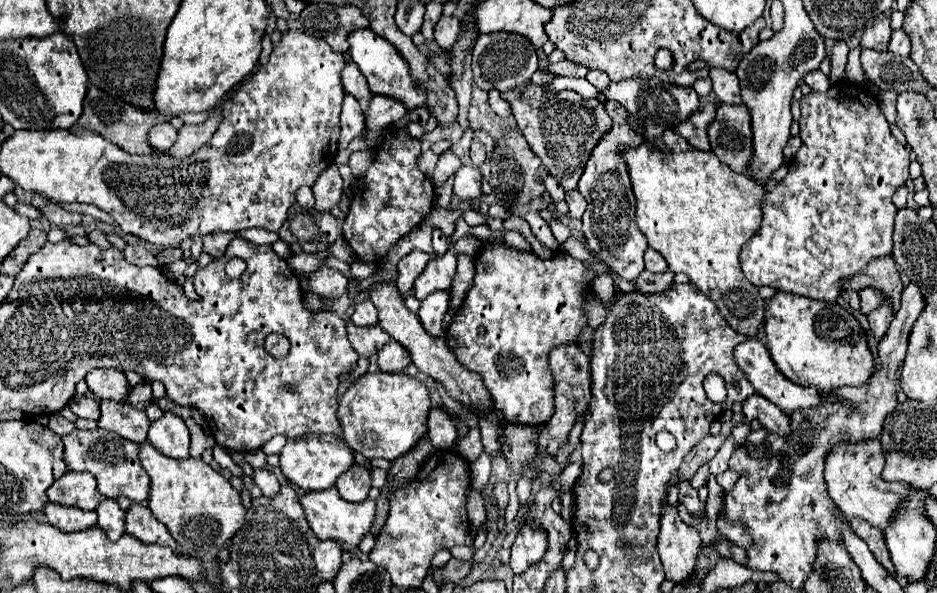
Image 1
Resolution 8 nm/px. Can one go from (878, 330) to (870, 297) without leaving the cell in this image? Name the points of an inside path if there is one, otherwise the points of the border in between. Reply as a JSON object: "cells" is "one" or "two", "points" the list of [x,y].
{"cells":"two","points":[[867,315],[869,315],[871,312],[874,312],[883,303],[884,295]]}

